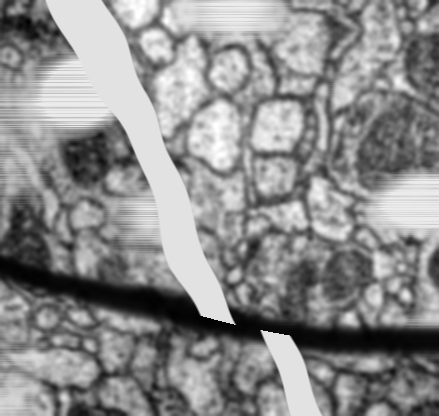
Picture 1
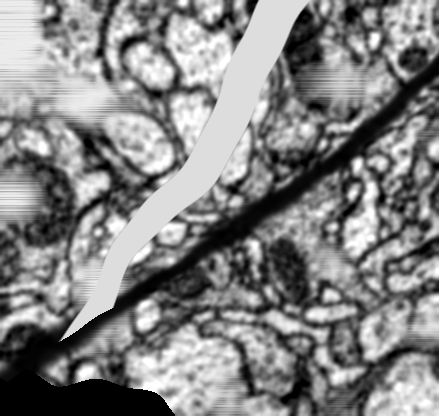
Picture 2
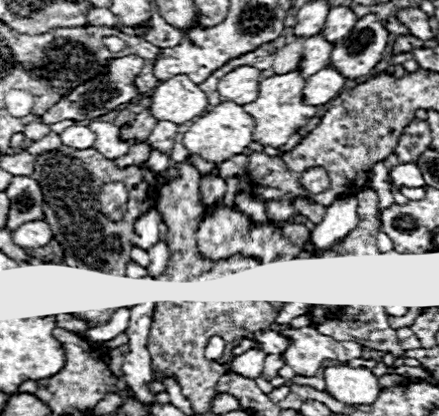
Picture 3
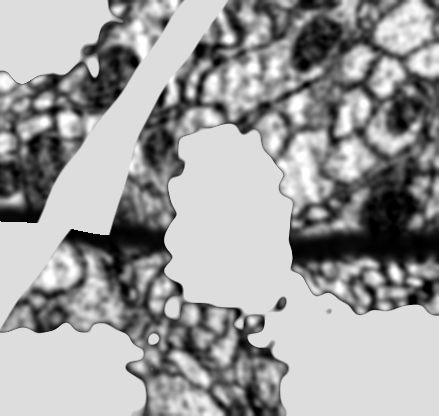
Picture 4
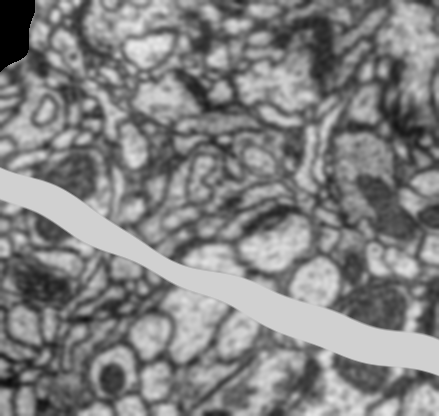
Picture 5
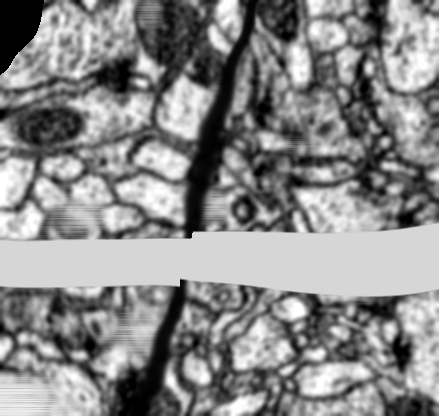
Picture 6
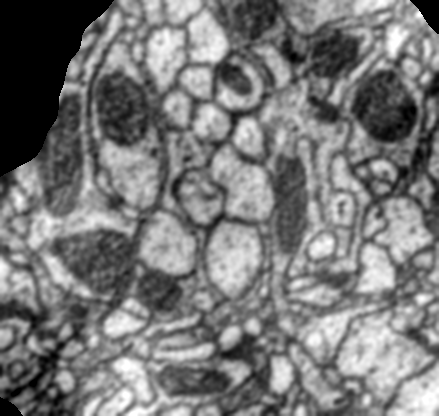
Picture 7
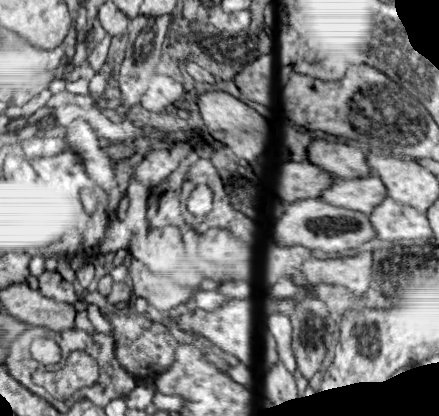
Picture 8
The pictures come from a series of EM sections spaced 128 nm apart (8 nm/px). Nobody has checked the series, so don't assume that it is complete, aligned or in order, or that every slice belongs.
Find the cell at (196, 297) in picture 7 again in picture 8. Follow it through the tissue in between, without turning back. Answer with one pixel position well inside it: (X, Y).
(199, 74)

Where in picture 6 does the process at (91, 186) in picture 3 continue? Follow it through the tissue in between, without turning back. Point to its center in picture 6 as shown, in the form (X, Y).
(314, 118)

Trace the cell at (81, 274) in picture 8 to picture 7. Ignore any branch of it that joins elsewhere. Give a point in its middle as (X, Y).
(422, 299)

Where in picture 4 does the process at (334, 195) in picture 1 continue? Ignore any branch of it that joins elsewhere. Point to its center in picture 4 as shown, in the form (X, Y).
(69, 123)

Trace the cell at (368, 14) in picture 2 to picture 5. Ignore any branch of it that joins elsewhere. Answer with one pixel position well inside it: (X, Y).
(57, 259)

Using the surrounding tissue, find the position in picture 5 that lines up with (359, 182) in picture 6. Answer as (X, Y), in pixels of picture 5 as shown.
(336, 64)

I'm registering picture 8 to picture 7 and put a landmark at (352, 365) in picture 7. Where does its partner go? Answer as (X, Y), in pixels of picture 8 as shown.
(67, 157)

